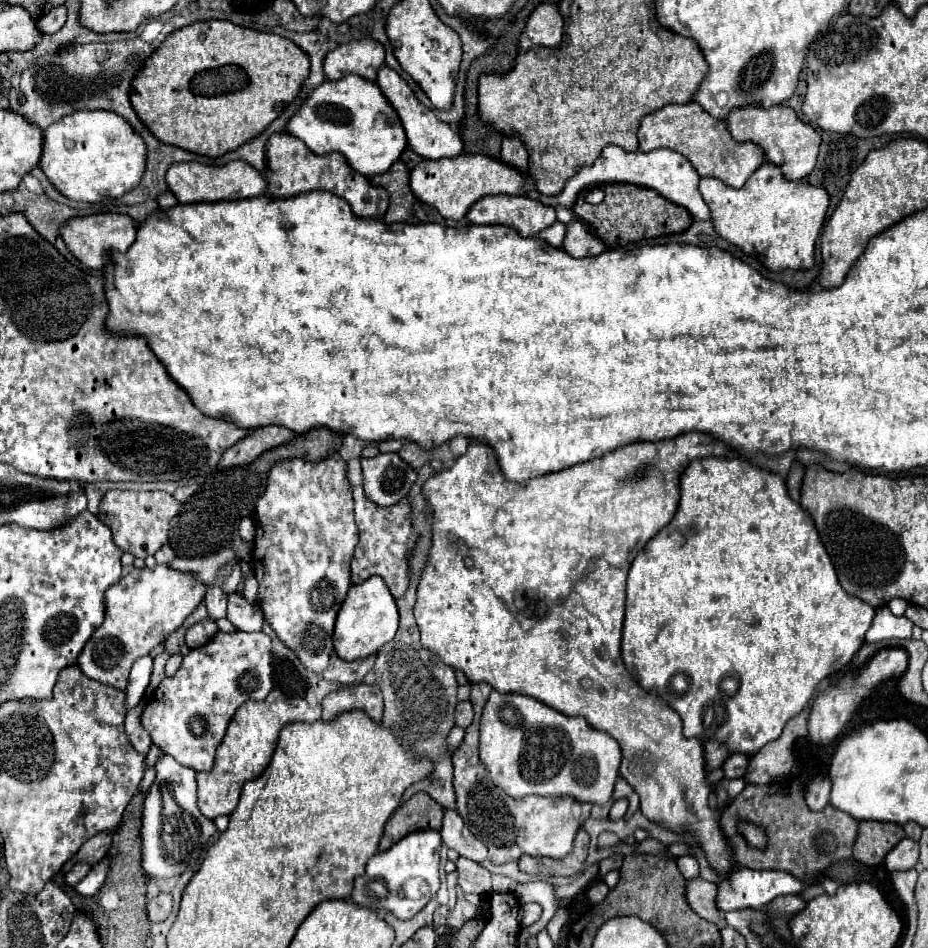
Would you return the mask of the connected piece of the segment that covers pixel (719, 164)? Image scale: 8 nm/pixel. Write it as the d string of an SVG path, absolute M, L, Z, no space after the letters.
M696 102L668 104L658 112L648 114L640 122L638 138L640 138L640 150L644 152L656 150L656 148L676 150L692 162L692 166L698 170L700 176L718 178L732 188L742 188L746 180L756 172L756 168L766 162L764 150L758 144L736 142L730 136L726 120L718 120L706 114L706 110L702 110L702 106L698 106Z

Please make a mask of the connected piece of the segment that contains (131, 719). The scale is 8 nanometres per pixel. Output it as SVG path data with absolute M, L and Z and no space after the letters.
M142 706L132 708L132 712L126 714L124 726L126 726L126 736L128 736L130 744L132 744L140 754L148 754L152 740L150 740L148 732L146 732L146 730L142 728L142 724L140 724L140 714L142 714Z

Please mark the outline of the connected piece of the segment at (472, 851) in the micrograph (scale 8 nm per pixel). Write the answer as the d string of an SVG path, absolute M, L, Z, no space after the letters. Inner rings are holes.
M446 810L444 814L444 826L442 826L442 840L448 848L456 850L460 856L482 862L486 860L486 846L466 828L462 822L462 816L456 810Z

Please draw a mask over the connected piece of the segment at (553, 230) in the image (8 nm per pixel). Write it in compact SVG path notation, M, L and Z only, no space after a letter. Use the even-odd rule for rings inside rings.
M556 220L550 228L542 230L542 232L538 234L538 238L542 238L544 242L548 242L548 244L560 248L562 242L564 242L564 238L566 238L566 224L562 224L562 222Z

